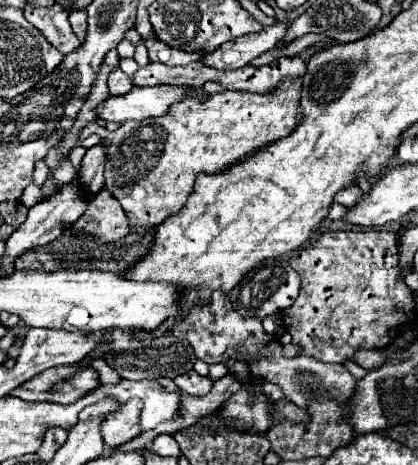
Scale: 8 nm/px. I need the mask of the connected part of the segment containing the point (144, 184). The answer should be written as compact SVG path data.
M285 81L277 93L269 97L261 97L257 93L245 93L245 91L223 91L209 97L209 101L193 101L185 99L181 105L173 105L171 113L165 117L153 117L145 121L125 121L117 131L111 131L109 137L101 137L105 141L105 189L119 199L121 207L127 213L129 219L129 237L123 237L117 243L111 243L109 247L123 247L137 243L145 233L149 233L153 227L161 225L167 217L179 213L179 209L185 205L187 197L193 193L195 177L199 173L221 173L223 169L229 169L235 163L245 161L259 149L267 147L269 143L275 143L295 129L295 113L299 109L299 95L301 93L301 81Z

